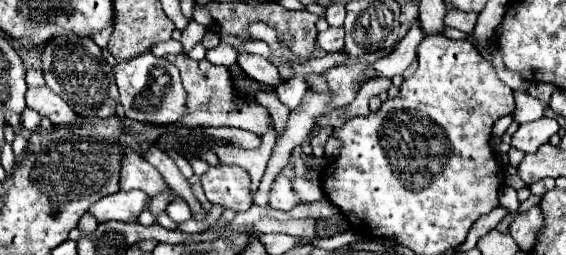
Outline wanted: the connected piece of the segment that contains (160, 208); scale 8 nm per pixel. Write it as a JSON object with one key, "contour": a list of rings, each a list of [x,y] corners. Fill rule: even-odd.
{"contour":[[[168,188],[166,192],[162,192],[162,194],[153,197],[150,200],[150,212],[152,212],[152,216],[154,216],[154,218],[158,218],[158,216],[166,210],[168,206],[168,195],[170,194],[171,190]]]}

